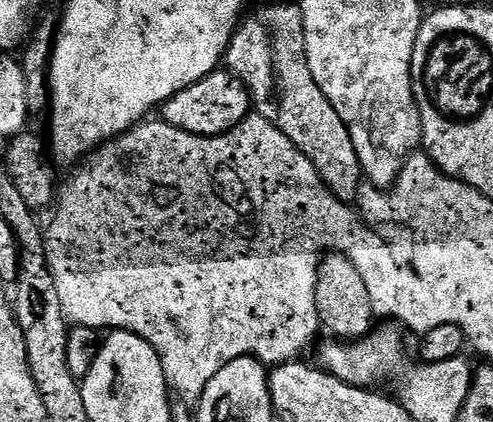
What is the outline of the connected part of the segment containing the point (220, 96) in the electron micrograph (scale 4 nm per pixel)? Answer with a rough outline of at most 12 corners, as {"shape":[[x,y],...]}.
{"shape":[[219,67],[160,107],[161,120],[219,137],[251,116],[250,89]]}

